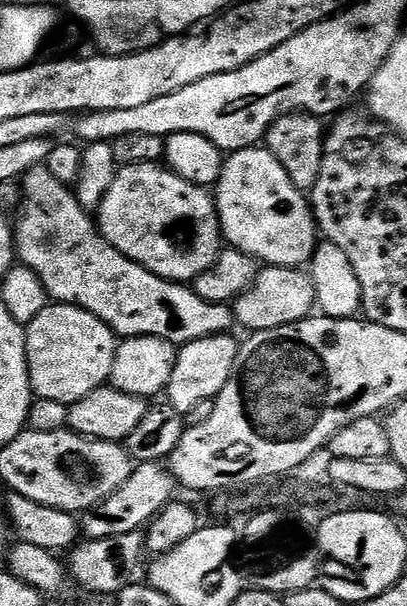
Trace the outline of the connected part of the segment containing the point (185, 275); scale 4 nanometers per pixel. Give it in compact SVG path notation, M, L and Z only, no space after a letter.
M129 162L120 167L95 220L105 239L125 256L164 280L192 282L221 256L223 231L217 201L208 187L192 184L160 163Z

